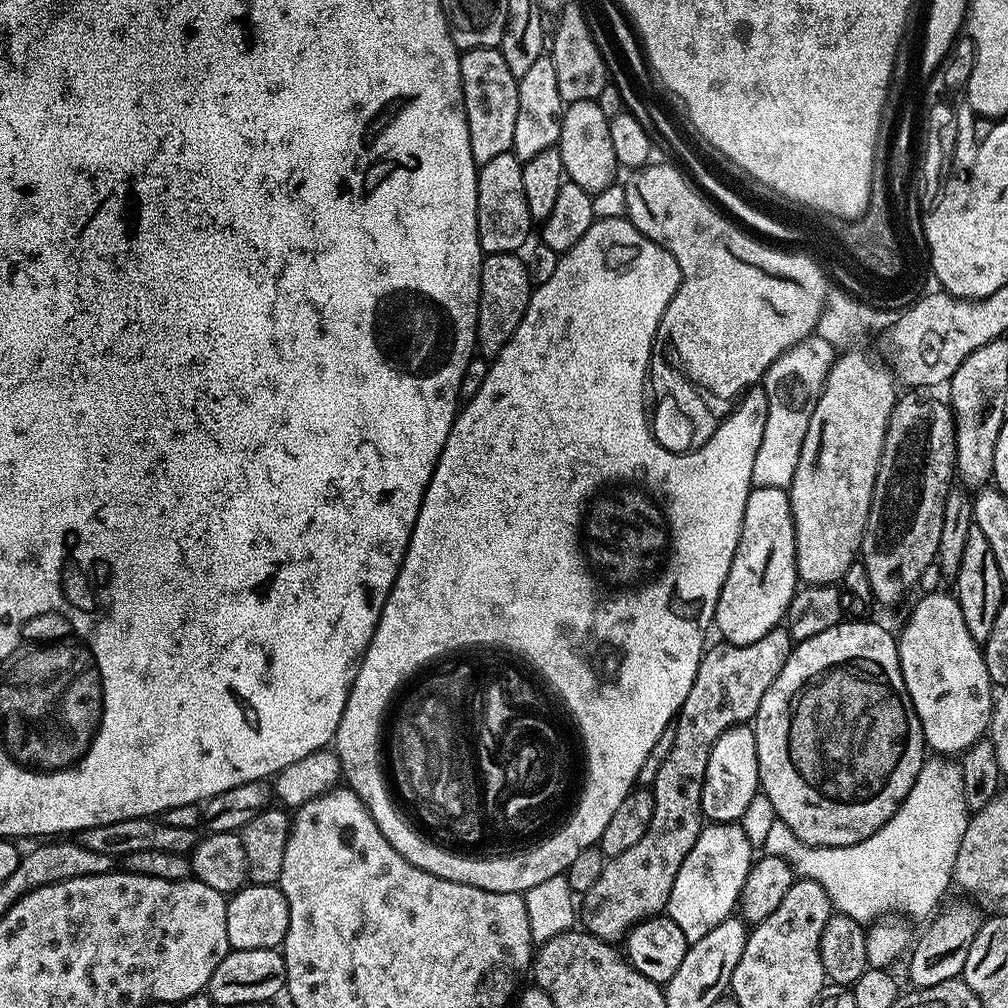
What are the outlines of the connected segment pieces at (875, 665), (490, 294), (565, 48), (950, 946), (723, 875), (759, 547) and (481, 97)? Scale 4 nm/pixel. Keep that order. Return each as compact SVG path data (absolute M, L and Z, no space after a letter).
M850 620L841 622L830 630L822 630L822 634L799 641L793 647L786 666L782 666L782 670L778 674L778 678L774 678L770 690L766 690L754 717L762 796L772 803L772 808L776 811L774 813L775 819L790 826L790 830L795 836L802 843L809 844L811 848L854 846L858 842L870 838L895 814L900 803L906 798L906 794L910 794L926 759L924 731L920 725L918 714L910 702L910 694L906 690L902 678L897 637L893 633L891 636L880 624L867 624L864 620Z
M493 252L480 262L480 309L476 323L476 343L481 357L495 358L510 342L518 322L526 314L534 285L528 277L528 265L515 252Z
M572 2L565 3L558 13L560 21L556 24L556 33L550 36L550 55L554 62L554 71L558 73L558 94L565 105L574 102L596 100L598 94L610 82L606 62L602 54L598 54L598 45L590 34L588 17L585 9L580 9Z
M956 904L953 908L946 908L927 925L929 928L921 934L917 944L915 941L907 957L907 960L909 959L908 976L913 980L916 988L929 988L938 986L938 982L957 979L964 971L966 954L970 950L972 939L976 937L980 929L982 915L980 916L978 909L971 908L968 904Z
M736 822L705 823L698 834L698 842L694 842L690 854L686 854L686 862L682 862L678 870L678 878L674 878L666 914L690 942L706 938L710 930L737 911L746 874L754 863L752 844L740 827Z
M753 487L746 498L746 510L742 518L742 530L738 546L734 550L734 562L730 562L730 574L718 594L715 631L720 631L729 644L758 642L771 628L777 627L787 617L788 607L798 591L796 575L796 531L792 525L792 502L789 493L782 488Z
M469 48L460 58L460 85L462 86L463 106L466 110L466 122L470 130L470 154L479 166L498 158L498 154L512 152L514 142L514 122L518 122L518 94L520 81L510 74L506 58L502 58L499 48Z

